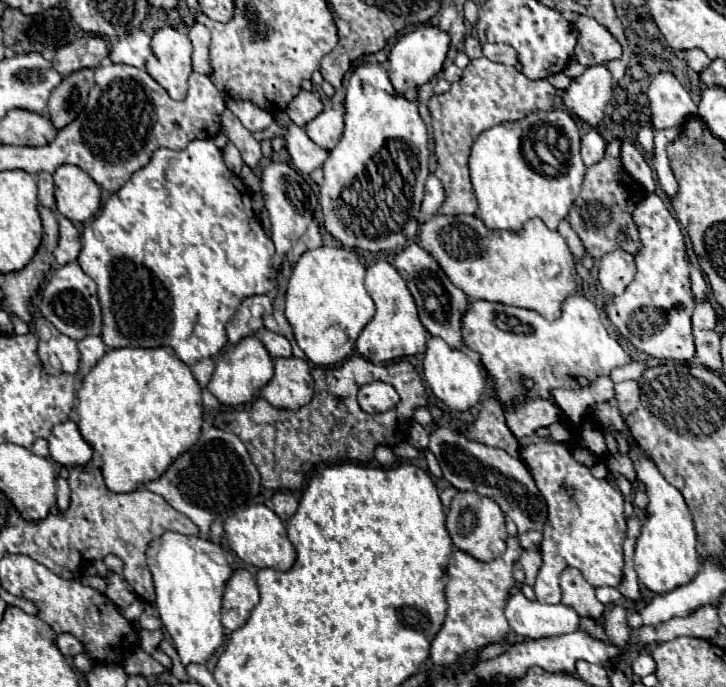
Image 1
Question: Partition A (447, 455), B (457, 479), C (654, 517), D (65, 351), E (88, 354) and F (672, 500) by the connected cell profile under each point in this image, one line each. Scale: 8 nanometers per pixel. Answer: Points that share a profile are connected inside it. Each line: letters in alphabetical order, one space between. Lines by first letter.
A B
C F
D
E

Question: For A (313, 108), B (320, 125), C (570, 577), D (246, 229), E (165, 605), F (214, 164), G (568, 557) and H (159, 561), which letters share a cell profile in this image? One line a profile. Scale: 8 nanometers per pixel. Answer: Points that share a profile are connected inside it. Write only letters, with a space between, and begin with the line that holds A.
A
B
C
D F
E H
G

